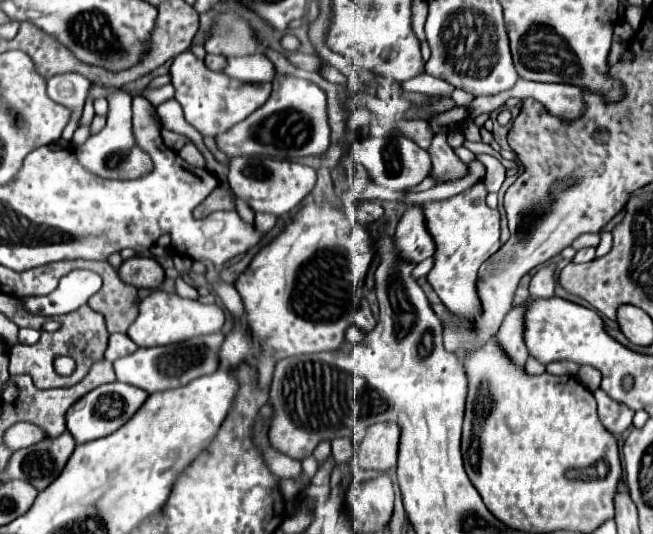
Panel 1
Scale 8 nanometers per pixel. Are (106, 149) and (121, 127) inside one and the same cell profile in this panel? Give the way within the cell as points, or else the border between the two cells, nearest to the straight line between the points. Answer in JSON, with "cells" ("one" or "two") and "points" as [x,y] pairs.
{"cells":"one","points":[[114,138]]}

